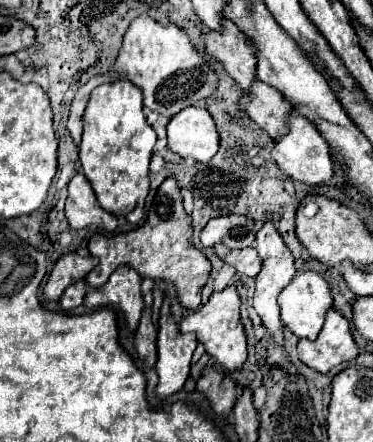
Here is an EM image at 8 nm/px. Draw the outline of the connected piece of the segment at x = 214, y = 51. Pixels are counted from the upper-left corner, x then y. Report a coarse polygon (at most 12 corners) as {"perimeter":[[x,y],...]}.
{"perimeter":[[223,18],[201,34],[205,52],[243,90],[257,70],[249,38]]}

